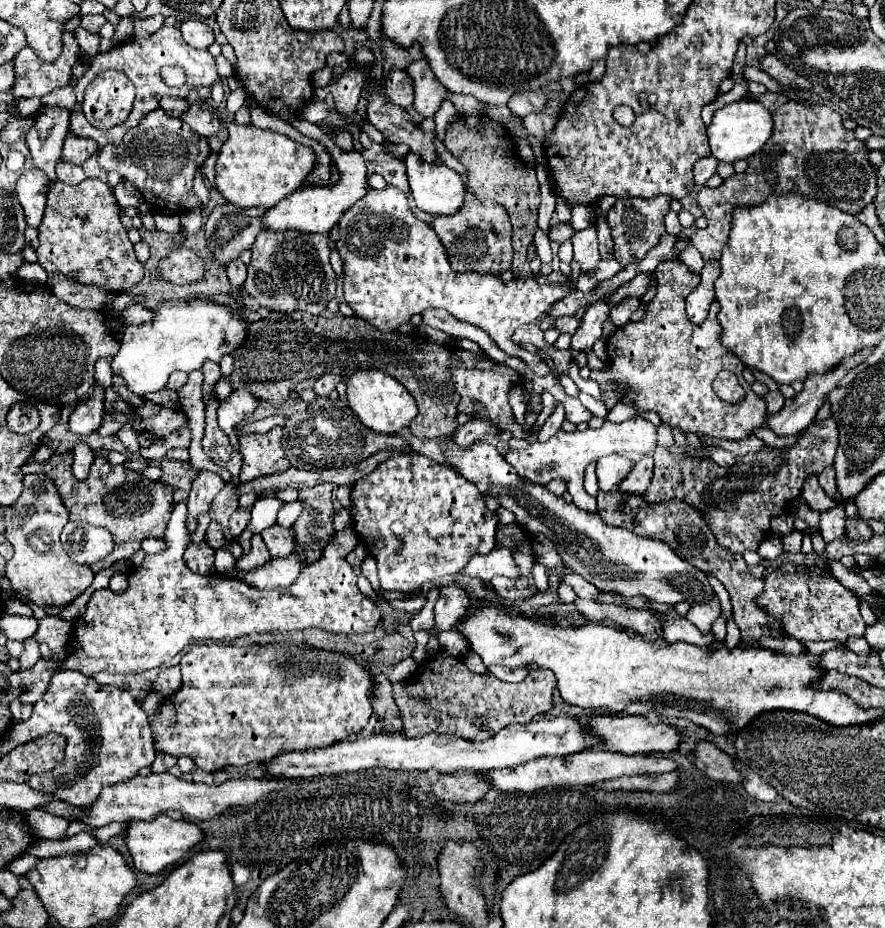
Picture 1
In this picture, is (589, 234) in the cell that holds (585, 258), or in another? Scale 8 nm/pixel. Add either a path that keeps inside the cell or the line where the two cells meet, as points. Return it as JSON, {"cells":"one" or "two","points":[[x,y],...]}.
{"cells":"one","points":[[583,246]]}

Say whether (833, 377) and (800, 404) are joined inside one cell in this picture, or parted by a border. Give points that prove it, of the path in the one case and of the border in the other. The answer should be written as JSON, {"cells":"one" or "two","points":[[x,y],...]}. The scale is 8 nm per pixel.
{"cells":"one","points":[[815,394]]}

